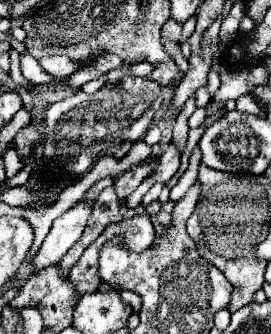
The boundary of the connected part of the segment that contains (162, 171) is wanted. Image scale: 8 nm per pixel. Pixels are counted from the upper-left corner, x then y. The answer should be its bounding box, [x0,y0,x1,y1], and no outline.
[128,144,180,208]

